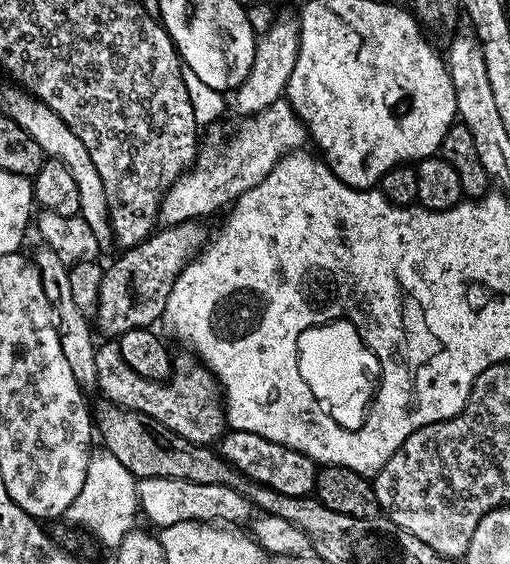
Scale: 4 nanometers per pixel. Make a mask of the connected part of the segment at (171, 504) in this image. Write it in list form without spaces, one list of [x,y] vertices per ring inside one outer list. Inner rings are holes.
[[[147,478],[137,481],[137,503],[140,511],[158,529],[177,522],[197,522],[220,526],[241,526],[254,515],[255,507],[249,499],[227,486],[203,486],[179,478]]]

